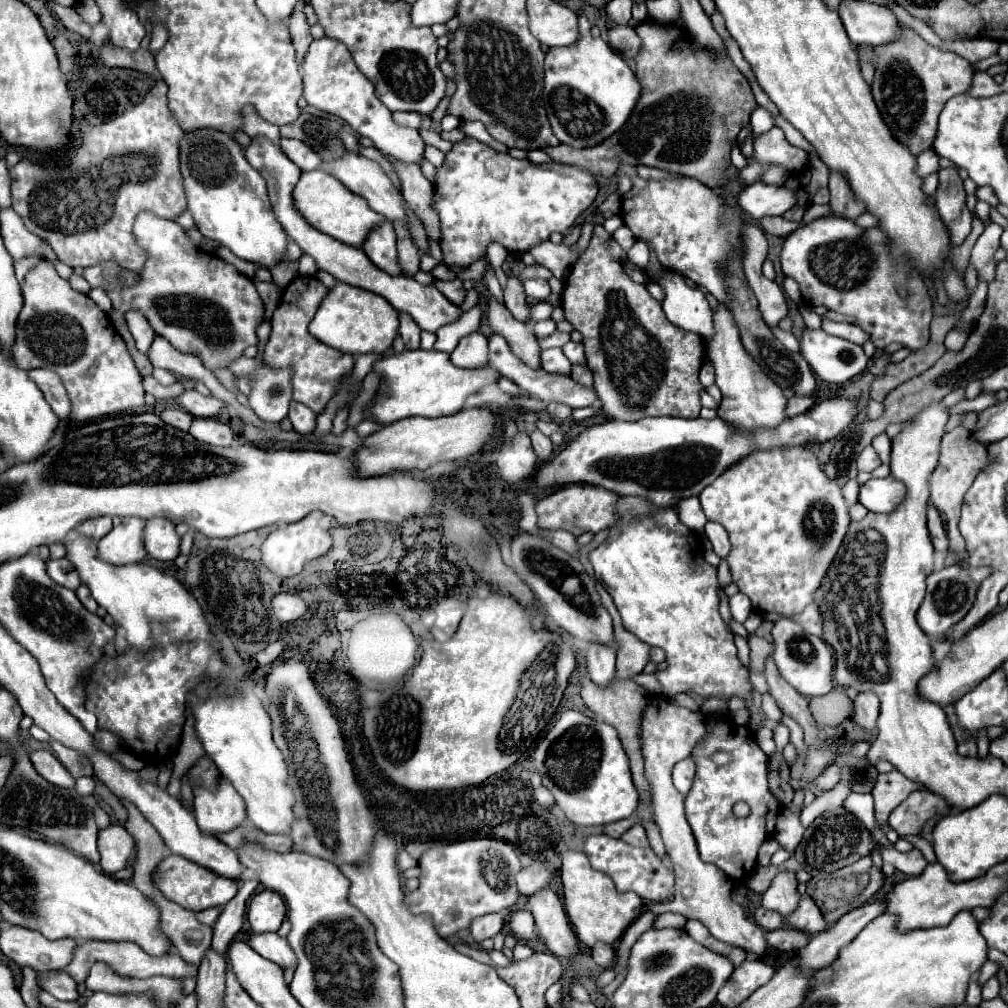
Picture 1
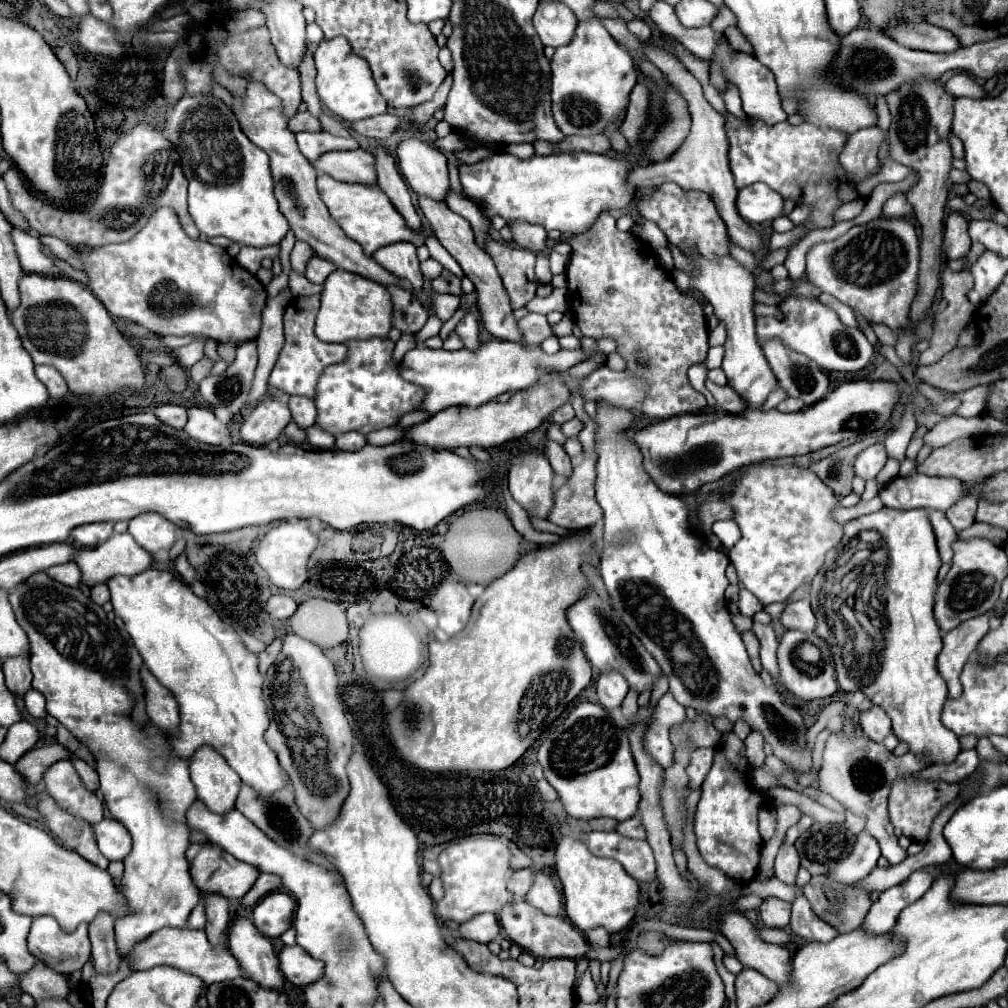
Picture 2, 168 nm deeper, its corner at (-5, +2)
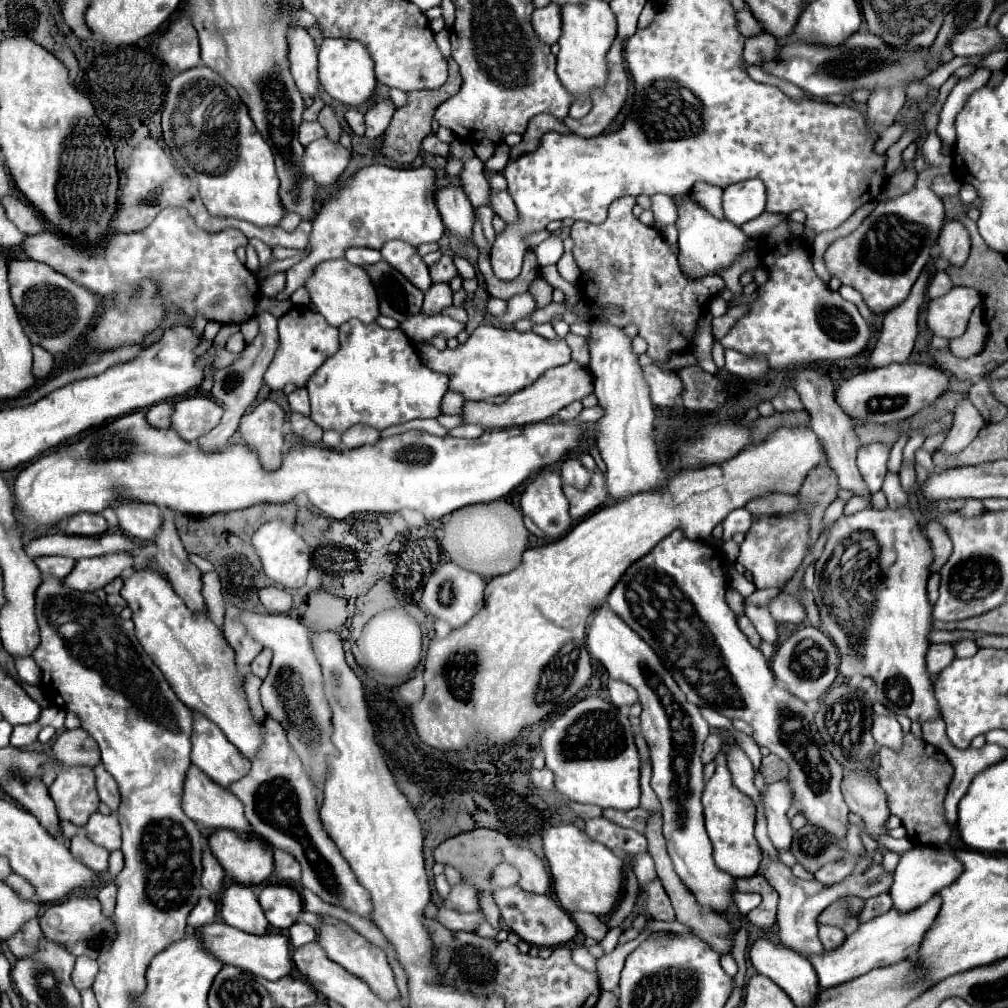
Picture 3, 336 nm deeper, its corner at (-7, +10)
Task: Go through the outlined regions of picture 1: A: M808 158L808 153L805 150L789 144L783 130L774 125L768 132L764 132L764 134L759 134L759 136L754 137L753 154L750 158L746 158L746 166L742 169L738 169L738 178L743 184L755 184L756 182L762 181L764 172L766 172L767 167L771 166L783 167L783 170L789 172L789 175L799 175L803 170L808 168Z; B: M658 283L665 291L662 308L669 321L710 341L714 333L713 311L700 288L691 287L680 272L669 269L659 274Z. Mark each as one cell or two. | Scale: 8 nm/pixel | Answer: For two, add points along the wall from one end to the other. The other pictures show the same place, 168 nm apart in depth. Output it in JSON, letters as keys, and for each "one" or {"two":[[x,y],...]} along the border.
{"A":"one","B":"one"}

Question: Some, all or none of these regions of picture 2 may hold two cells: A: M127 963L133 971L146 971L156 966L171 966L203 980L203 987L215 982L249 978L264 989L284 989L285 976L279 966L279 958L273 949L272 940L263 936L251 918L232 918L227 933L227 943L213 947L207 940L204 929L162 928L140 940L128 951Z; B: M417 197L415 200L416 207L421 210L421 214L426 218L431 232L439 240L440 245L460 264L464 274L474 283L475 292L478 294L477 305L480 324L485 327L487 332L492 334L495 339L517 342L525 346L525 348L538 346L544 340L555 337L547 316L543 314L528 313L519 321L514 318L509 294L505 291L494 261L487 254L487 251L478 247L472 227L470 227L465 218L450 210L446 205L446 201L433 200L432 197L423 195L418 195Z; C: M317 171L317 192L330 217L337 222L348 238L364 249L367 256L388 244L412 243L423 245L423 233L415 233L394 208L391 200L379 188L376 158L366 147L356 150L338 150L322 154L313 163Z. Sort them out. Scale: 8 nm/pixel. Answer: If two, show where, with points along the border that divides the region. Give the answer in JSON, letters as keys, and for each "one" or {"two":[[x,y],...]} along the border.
{"A":{"two":[[227,943],[227,948],[235,957],[243,976]]},"B":{"two":[[519,321],[518,327],[523,337],[532,345]]},"C":{"two":[[317,173],[328,173],[340,181],[366,183],[370,186],[377,185]]}}

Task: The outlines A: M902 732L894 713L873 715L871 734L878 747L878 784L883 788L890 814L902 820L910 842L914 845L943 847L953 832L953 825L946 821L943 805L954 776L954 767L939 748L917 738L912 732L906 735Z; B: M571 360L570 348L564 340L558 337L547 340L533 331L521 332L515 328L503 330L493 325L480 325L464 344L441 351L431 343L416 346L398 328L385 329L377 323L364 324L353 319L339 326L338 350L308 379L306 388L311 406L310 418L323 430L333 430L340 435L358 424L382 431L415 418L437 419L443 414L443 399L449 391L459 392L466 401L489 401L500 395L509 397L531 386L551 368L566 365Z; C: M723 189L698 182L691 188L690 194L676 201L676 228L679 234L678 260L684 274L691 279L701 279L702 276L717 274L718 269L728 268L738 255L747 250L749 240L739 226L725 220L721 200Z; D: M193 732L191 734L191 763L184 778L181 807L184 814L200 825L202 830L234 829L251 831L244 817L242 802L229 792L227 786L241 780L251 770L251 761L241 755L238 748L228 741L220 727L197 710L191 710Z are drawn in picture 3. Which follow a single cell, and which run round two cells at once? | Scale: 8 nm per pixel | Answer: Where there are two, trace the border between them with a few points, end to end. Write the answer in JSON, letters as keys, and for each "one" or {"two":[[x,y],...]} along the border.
{"A":{"two":[[905,735],[902,738],[902,745],[898,751],[886,746],[878,748]]},"B":{"two":[[416,346],[416,352],[422,362],[435,371],[443,373],[448,378],[449,390]]},"C":{"two":[[688,195],[692,196],[716,217],[724,219]]},"D":{"two":[[191,763],[199,767],[213,781],[226,788]]}}

